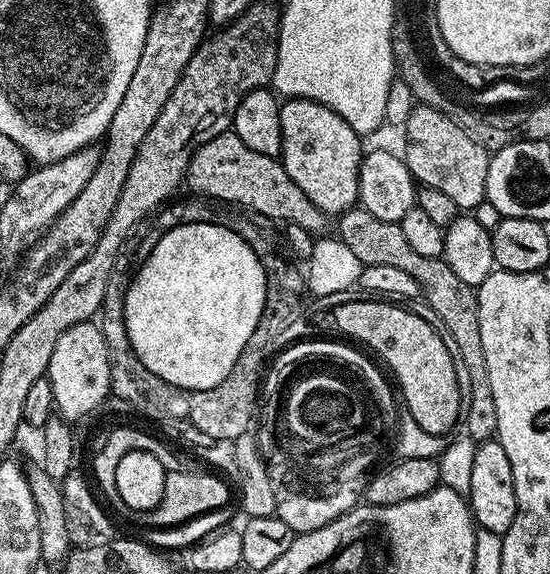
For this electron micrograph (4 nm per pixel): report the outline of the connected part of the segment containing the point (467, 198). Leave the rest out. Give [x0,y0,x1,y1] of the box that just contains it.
[401,104,491,211]

